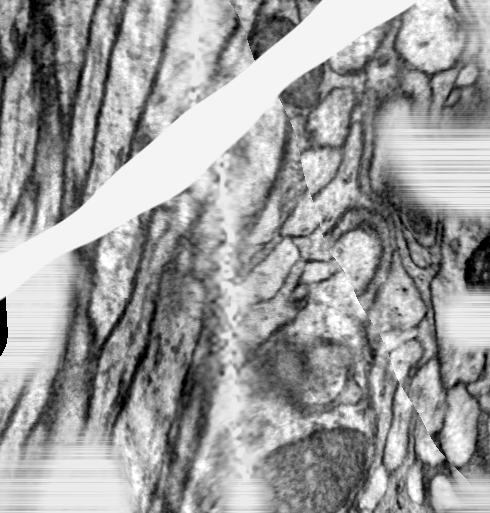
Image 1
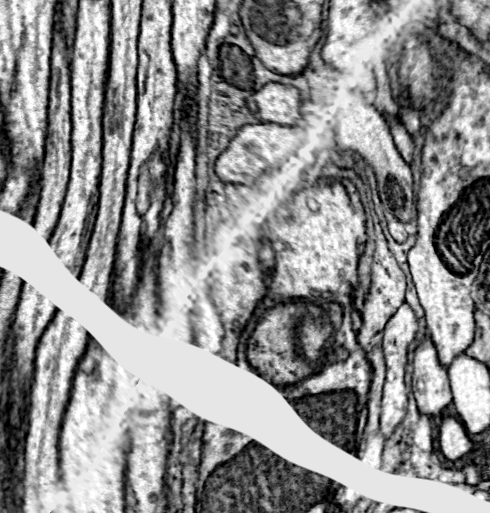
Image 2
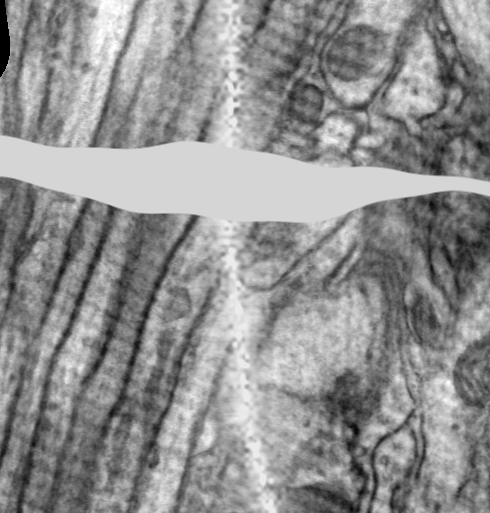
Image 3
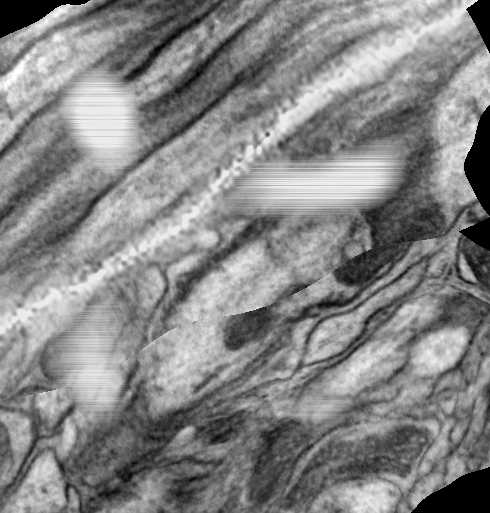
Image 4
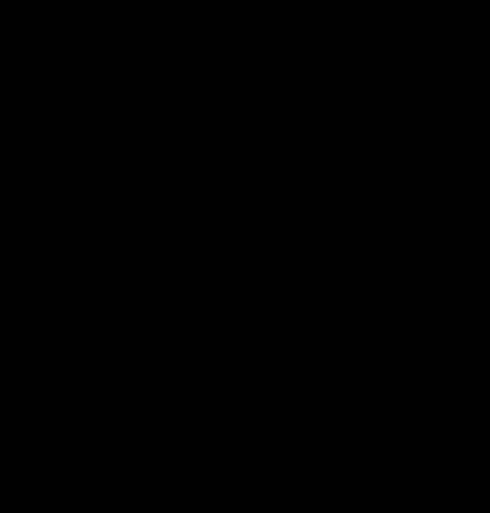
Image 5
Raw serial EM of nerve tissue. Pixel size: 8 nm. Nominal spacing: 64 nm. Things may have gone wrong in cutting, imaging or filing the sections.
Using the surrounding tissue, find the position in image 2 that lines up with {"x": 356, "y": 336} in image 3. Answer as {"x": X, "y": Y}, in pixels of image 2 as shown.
{"x": 345, "y": 226}

